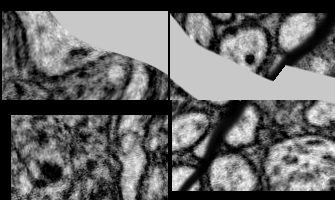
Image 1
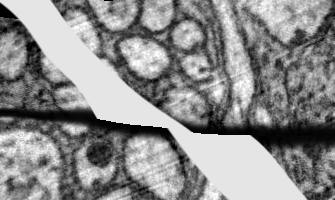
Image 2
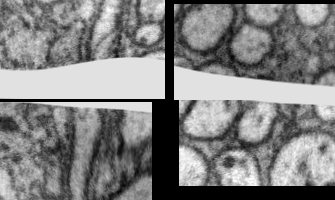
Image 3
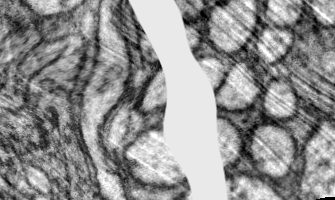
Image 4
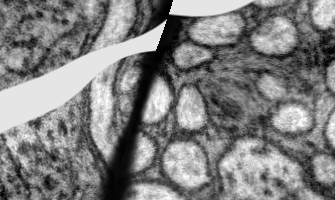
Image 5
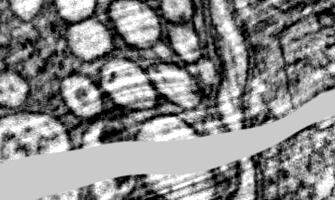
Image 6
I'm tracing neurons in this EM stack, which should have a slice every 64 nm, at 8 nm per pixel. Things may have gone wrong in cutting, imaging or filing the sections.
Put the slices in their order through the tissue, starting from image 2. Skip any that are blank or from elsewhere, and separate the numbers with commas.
2, 6, 3, 1, 4, 5

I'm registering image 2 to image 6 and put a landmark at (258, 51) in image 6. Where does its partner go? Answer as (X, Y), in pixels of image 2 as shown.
(262, 80)

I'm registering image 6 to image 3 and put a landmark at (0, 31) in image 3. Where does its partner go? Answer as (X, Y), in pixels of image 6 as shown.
(329, 35)

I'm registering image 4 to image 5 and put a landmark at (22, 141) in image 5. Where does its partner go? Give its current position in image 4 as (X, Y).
(23, 137)

